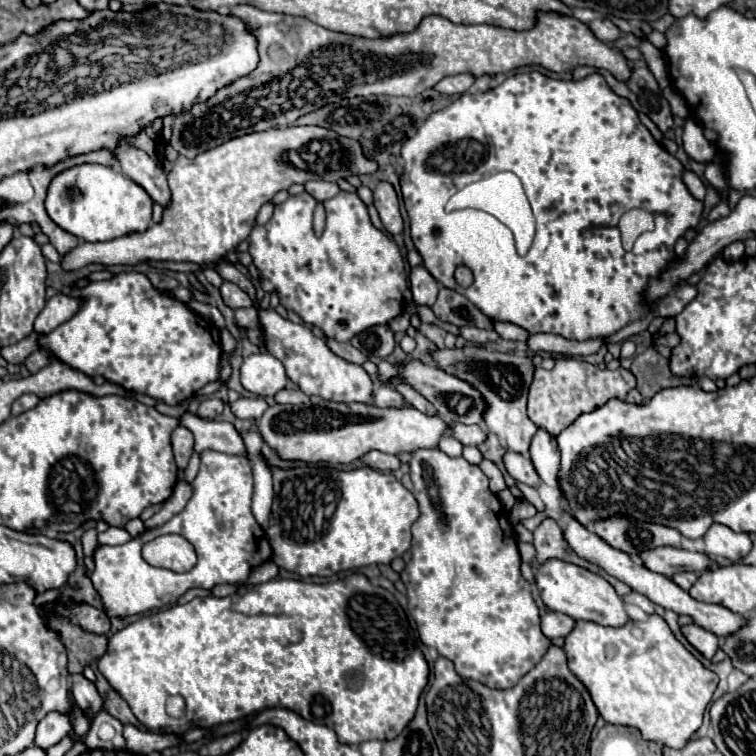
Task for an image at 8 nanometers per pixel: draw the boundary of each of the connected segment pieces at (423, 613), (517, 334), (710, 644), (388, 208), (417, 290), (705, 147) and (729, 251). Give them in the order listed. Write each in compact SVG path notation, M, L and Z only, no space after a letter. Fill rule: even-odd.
M434 448L434 450L416 450L412 454L412 462L410 462L410 476L412 476L412 482L414 482L414 496L418 500L418 506L420 506L420 518L416 520L416 524L412 526L412 558L410 562L406 564L406 568L400 572L402 576L402 582L406 584L406 594L408 594L408 610L418 626L418 634L420 634L420 640L430 646L430 648L436 648L440 656L448 658L454 668L458 670L458 674L462 678L470 678L470 680L476 680L476 682L482 682L484 686L490 686L490 688L498 688L498 690L508 690L512 688L528 670L532 670L540 658L546 654L548 646L550 646L550 640L542 634L540 630L540 614L538 614L538 608L534 604L534 598L530 594L530 584L522 578L520 574L520 554L518 554L518 542L516 542L516 536L514 536L514 528L508 520L508 512L504 510L502 502L498 500L498 496L488 488L488 478L484 476L484 472L474 466L474 464L468 464L464 458L450 458L446 456L442 450ZM428 478L432 478L434 486L438 488L438 506L432 502L432 496L430 496L430 486L428 486Z
M496 322L496 324L494 324L494 330L496 330L498 336L504 338L504 340L520 340L520 342L524 342L524 340L530 336L524 328L520 328L520 326L516 326L516 324L510 324L510 322Z
M696 624L682 626L682 634L706 660L710 660L714 656L714 652L718 650L718 636L710 634L708 630L704 630Z
M380 182L378 188L374 190L374 206L380 214L380 220L384 228L390 234L400 234L402 232L402 216L400 216L400 204L396 190L388 182Z
M416 266L410 272L410 290L418 304L432 306L438 296L438 282L424 266Z
M688 118L688 122L684 124L682 146L694 162L710 162L714 156L714 146L704 138L698 118Z
M732 242L722 250L722 256L726 262L736 262L744 258L744 242Z

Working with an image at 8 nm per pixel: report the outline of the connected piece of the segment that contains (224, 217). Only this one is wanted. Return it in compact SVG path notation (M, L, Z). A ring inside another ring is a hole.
M288 126L288 128L272 128L258 134L246 134L240 138L232 138L216 148L210 148L198 158L182 158L174 160L172 170L166 174L170 186L170 202L164 206L162 220L152 224L144 232L126 234L108 242L80 242L70 254L62 256L64 270L80 270L88 264L116 266L116 264L142 264L146 260L154 262L194 262L200 266L212 264L224 258L230 250L234 250L252 230L254 218L264 202L270 202L278 190L288 190L292 184L304 184L308 180L326 180L336 182L338 178L348 178L350 174L370 174L378 166L368 160L362 152L362 146L356 140L334 134L332 130L320 126Z

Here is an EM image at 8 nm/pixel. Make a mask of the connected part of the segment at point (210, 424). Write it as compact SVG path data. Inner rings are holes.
M186 412L184 416L180 416L180 424L190 428L190 432L194 434L196 452L216 450L216 452L226 452L232 456L246 456L244 440L230 422L202 420L196 414Z

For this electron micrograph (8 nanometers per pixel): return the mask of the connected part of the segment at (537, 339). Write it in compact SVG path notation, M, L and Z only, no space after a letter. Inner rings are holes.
M532 334L526 340L526 346L530 352L534 354L568 354L568 356L588 356L594 354L598 348L604 346L602 338L596 340L586 340L586 342L578 342L578 340L568 340L556 334Z

